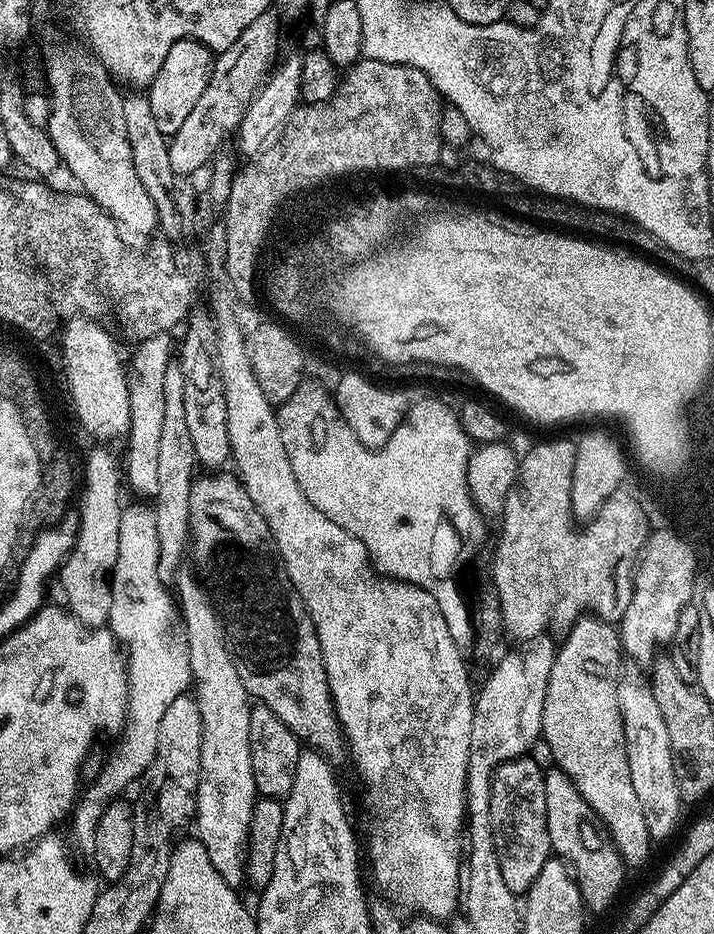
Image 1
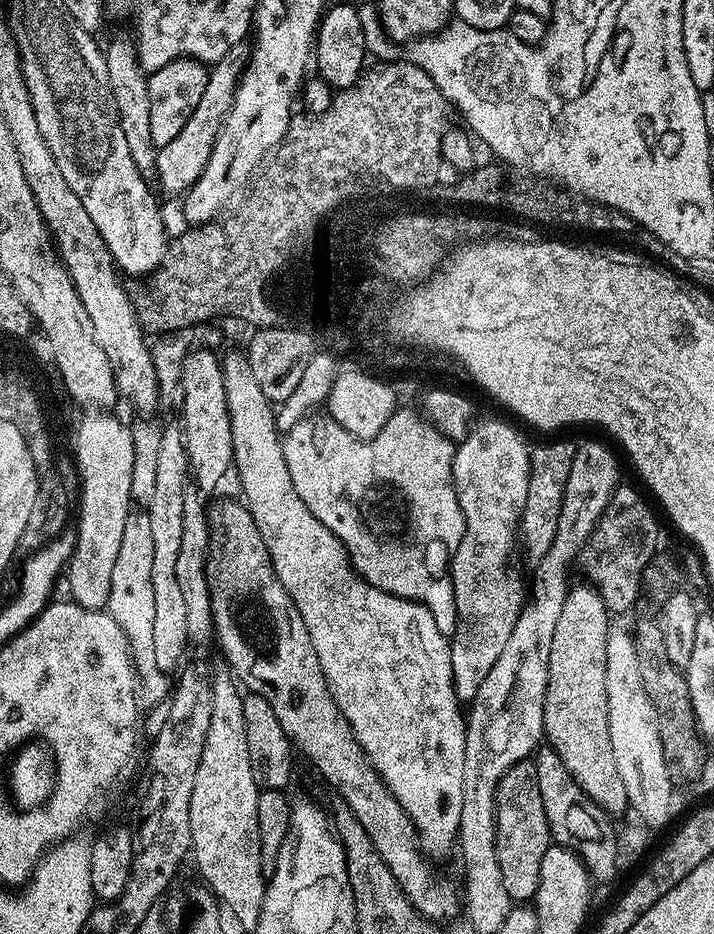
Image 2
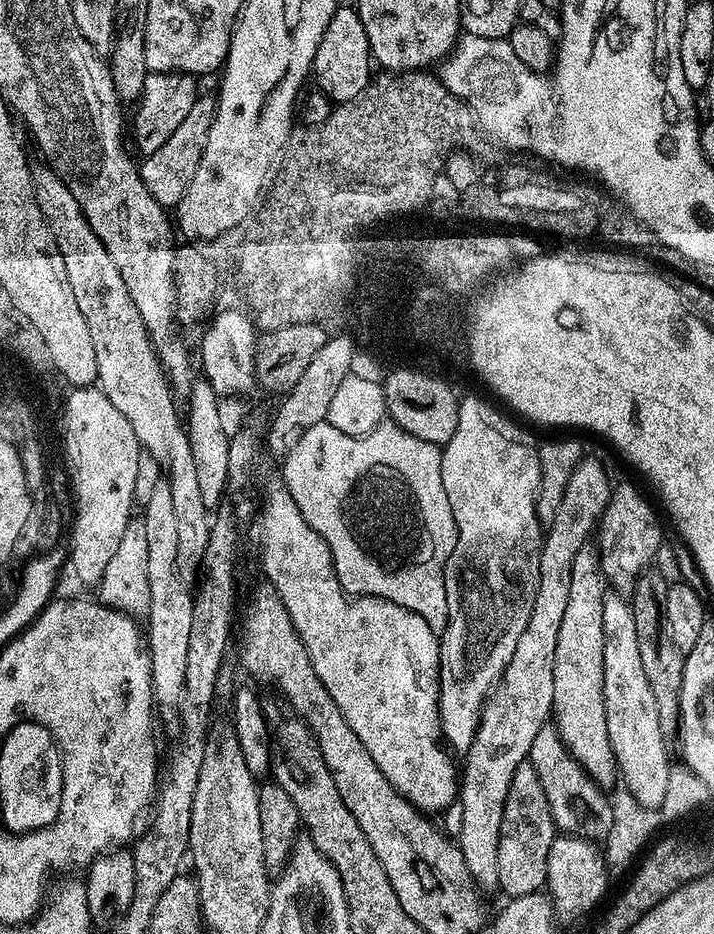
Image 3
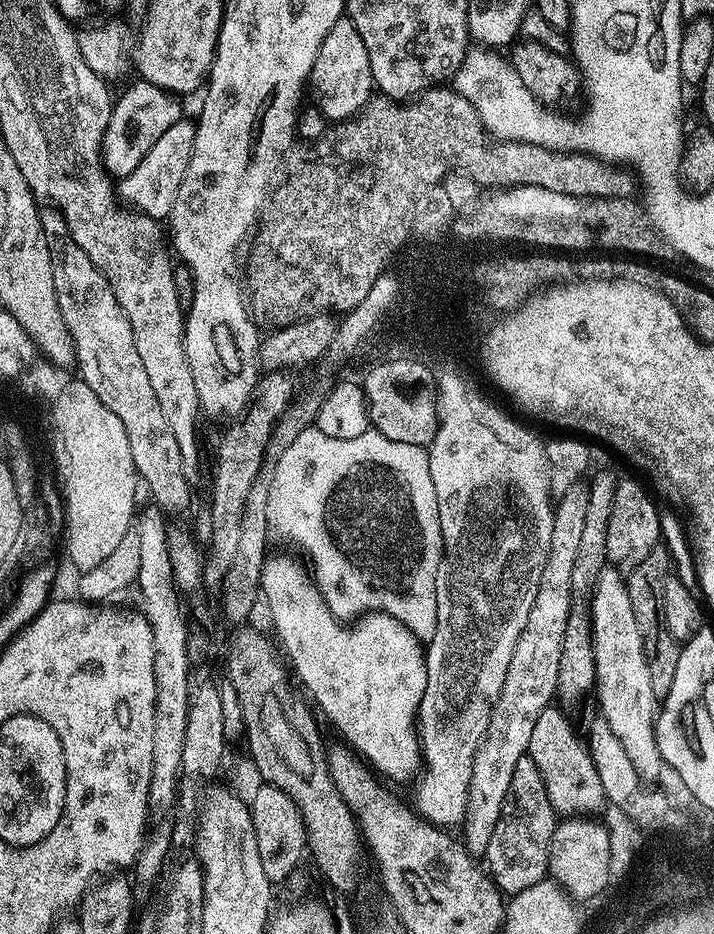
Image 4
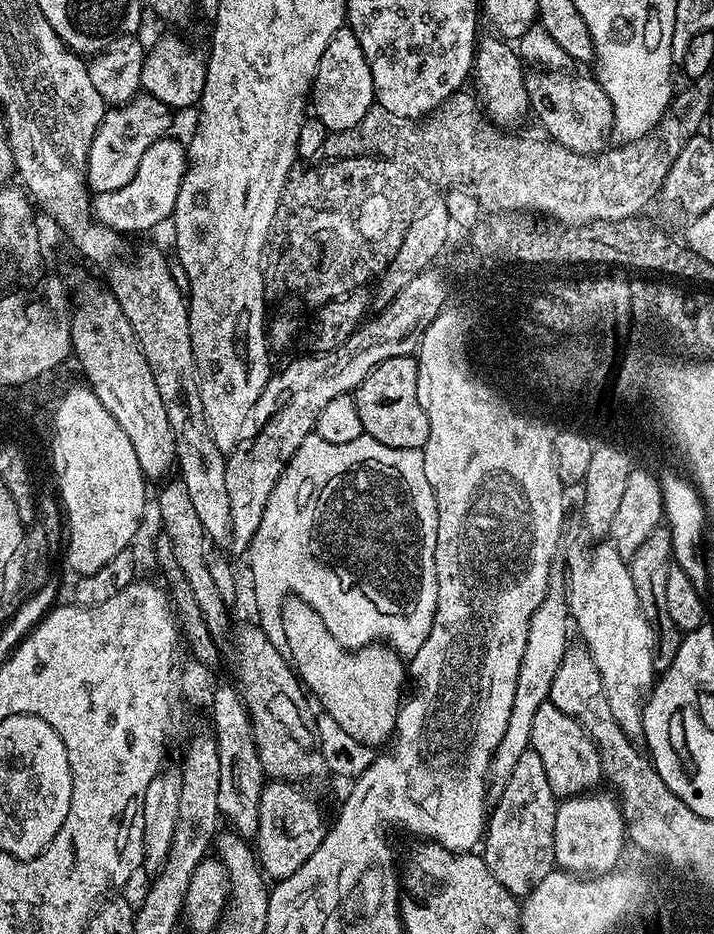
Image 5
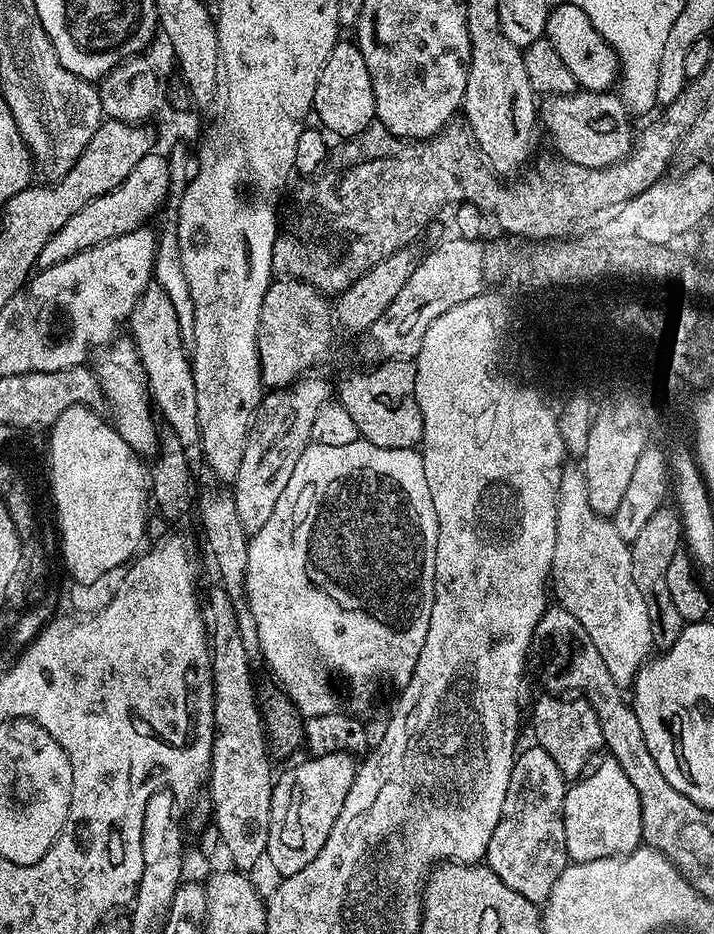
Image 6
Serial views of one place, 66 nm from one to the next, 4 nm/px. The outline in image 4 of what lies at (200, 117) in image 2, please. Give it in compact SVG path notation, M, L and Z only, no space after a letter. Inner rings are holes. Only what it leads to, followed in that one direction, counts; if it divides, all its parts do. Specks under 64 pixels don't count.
M180 119L177 124L170 126L138 166L128 176L123 177L118 184L118 192L125 205L153 216L155 220L163 221L174 206L174 198L178 198L178 186L182 186L182 178L186 178L186 168L190 166L190 158L194 150L196 138L196 125L187 119ZM124 195L124 196L123 196ZM125 200L125 201L124 201Z

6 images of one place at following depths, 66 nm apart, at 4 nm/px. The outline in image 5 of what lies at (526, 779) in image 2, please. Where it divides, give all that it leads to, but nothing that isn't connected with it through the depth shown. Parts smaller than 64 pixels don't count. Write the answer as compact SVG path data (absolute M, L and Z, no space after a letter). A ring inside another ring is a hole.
M534 751L524 752L510 773L510 778L502 790L502 794L491 809L486 820L486 827L482 837L482 855L486 866L510 890L513 896L523 898L546 878L546 874L554 871L556 859L554 858L554 818L556 817L556 806L558 797L554 790L550 790L550 781L546 779L546 769L542 766L542 758Z

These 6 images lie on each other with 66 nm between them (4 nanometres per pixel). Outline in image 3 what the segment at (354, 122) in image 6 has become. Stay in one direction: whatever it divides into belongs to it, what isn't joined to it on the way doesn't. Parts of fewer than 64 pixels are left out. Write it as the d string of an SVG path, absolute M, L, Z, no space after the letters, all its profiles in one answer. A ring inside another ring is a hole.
M337 7L325 33L322 34L322 42L315 51L315 60L312 63L312 78L317 82L317 89L325 93L333 103L352 101L365 91L372 79L370 66L372 67L372 59L369 39L355 7Z

